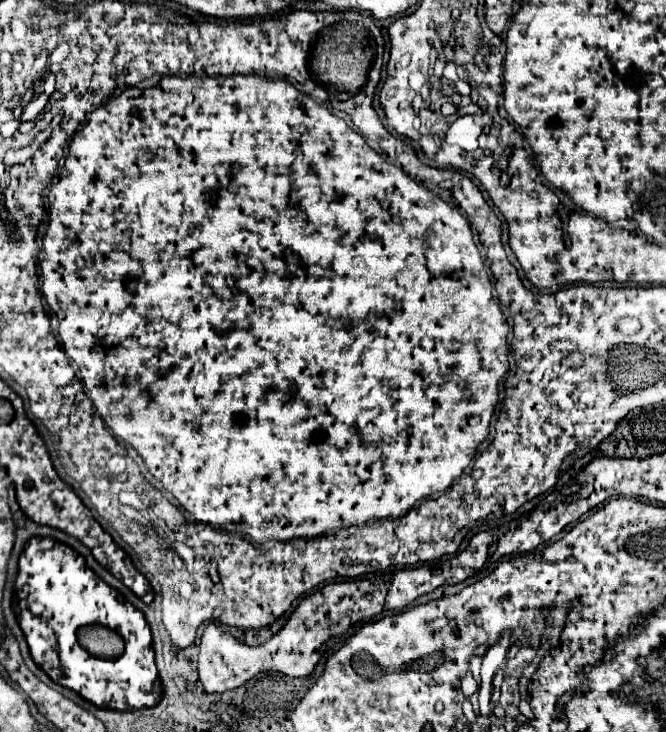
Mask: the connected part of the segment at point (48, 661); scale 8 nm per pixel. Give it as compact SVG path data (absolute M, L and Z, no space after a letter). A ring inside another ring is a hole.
M42 536L26 542L18 560L14 612L18 614L34 662L60 686L72 688L92 704L110 710L150 708L162 698L152 634L144 614L120 592L102 582L70 546ZM84 624L102 624L116 630L126 642L124 656L118 660L100 660L86 654L76 642L76 630Z

